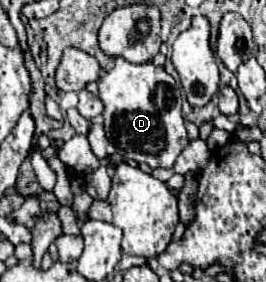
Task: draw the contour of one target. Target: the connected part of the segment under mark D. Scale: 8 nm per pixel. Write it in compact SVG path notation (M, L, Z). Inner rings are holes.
M117 57L115 67L99 79L99 97L105 105L103 125L107 139L125 159L145 163L151 169L171 169L175 159L189 145L185 119L181 115L181 89L163 67L155 67L153 63L133 65Z

